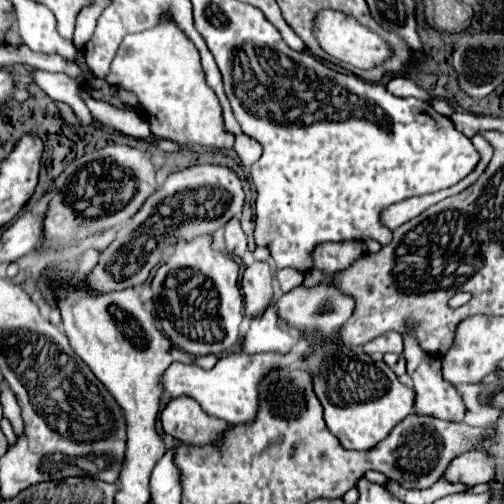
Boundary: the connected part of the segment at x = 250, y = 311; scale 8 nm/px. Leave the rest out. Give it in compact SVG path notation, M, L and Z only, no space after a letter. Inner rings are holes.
M252 262L242 272L242 294L248 316L264 312L272 302L272 270L268 262Z

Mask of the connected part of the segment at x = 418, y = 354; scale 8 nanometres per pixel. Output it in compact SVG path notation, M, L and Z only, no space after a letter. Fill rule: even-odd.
M404 334L404 350L414 350L414 354L406 356L406 374L412 378L414 392L416 392L414 412L422 414L422 416L442 418L442 420L462 420L466 414L466 406L462 402L462 396L456 392L456 388L442 378L440 358L424 352L418 346L418 342L414 340L414 336L410 336L410 334Z

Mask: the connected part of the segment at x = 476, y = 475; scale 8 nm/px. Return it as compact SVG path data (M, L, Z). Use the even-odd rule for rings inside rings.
M472 450L456 456L452 464L448 464L448 472L444 472L444 478L452 484L464 484L464 486L476 486L490 482L494 476L494 466L486 462L486 452Z

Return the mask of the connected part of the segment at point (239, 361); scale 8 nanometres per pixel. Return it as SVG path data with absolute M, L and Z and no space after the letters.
M262 352L262 354L226 354L222 356L212 370L204 370L196 364L174 362L164 372L164 390L174 396L190 396L194 398L208 414L226 420L228 424L246 424L256 418L258 412L258 384L260 380L272 372L288 366L286 356Z

